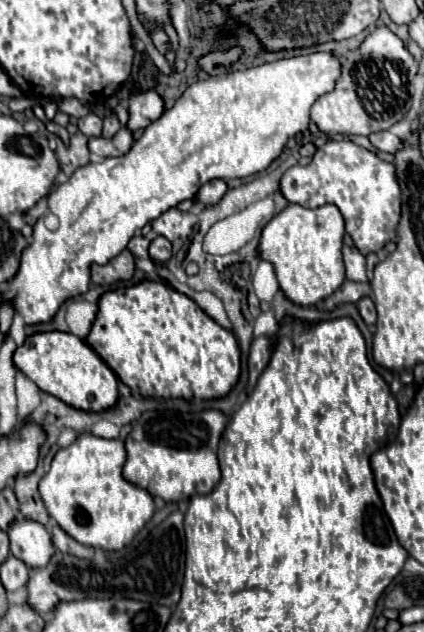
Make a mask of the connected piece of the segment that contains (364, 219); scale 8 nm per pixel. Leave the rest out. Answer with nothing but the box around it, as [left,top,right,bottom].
[280,140,402,256]

